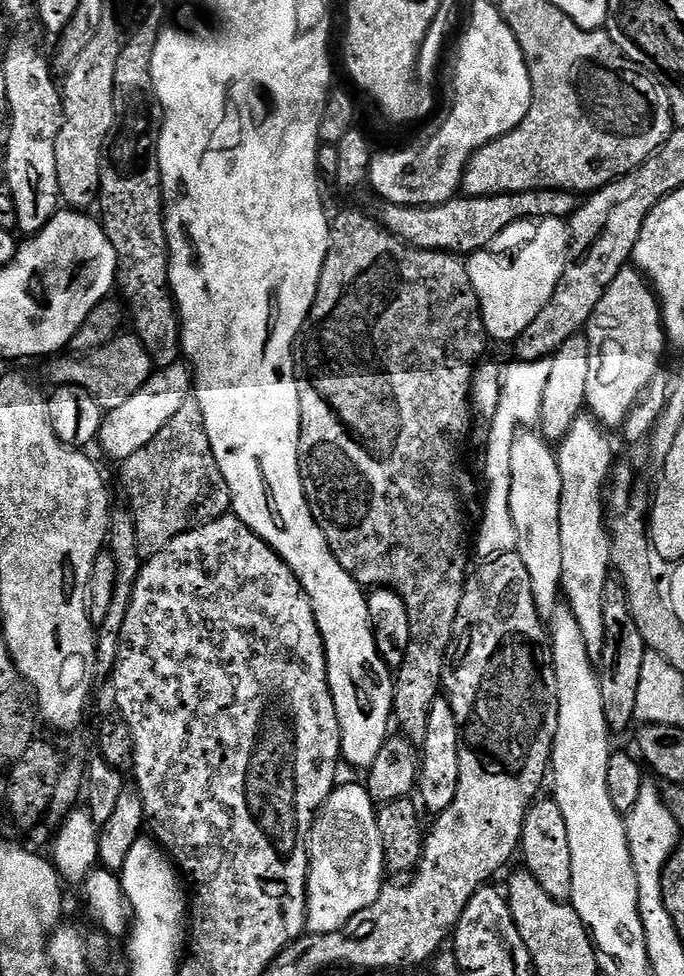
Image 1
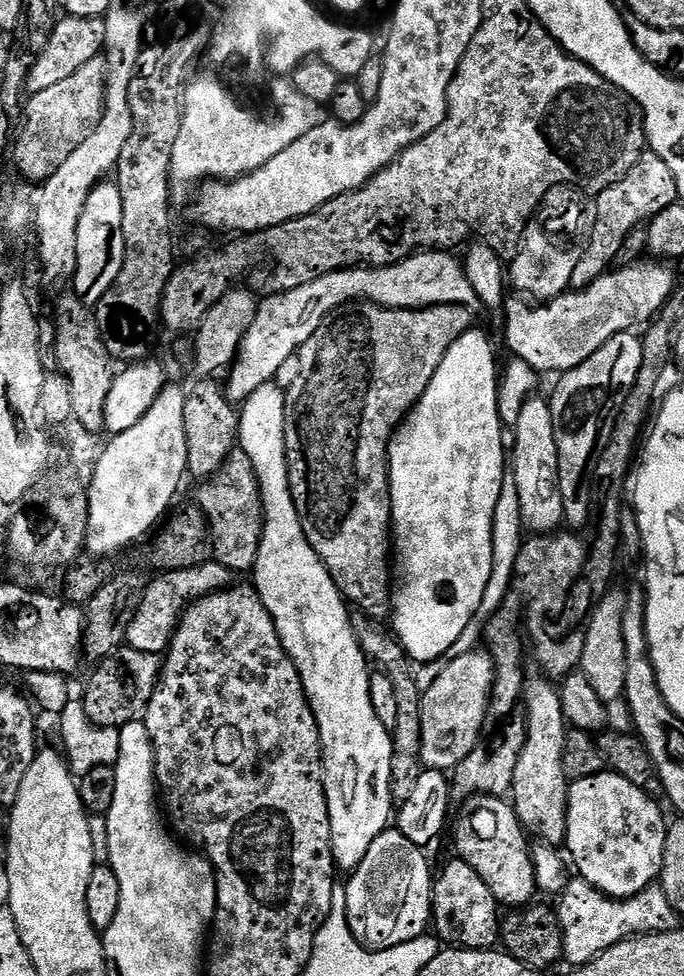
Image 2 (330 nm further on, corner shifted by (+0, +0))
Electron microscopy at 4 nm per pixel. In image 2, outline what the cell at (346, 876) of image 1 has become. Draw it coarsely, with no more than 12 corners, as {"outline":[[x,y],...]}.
{"outline":[[399,830],[346,883],[350,930],[381,952],[432,924],[434,868]]}

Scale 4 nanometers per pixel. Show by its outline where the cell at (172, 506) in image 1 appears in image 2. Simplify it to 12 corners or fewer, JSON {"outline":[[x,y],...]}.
{"outline":[[238,446],[195,503],[214,529],[215,563],[251,573],[264,503]]}

